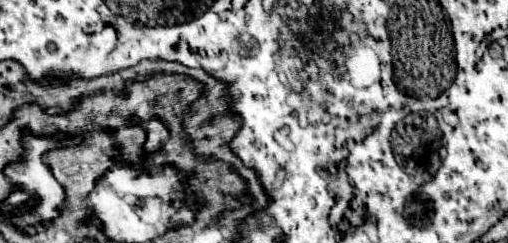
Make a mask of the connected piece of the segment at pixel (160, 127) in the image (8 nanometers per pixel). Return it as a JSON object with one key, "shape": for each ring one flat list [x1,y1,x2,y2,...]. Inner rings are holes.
{"shape":[[153,119,153,121,145,121,141,125,147,129,147,145,145,145,147,153,157,151,169,139,169,131,165,129,165,125,161,121]]}

